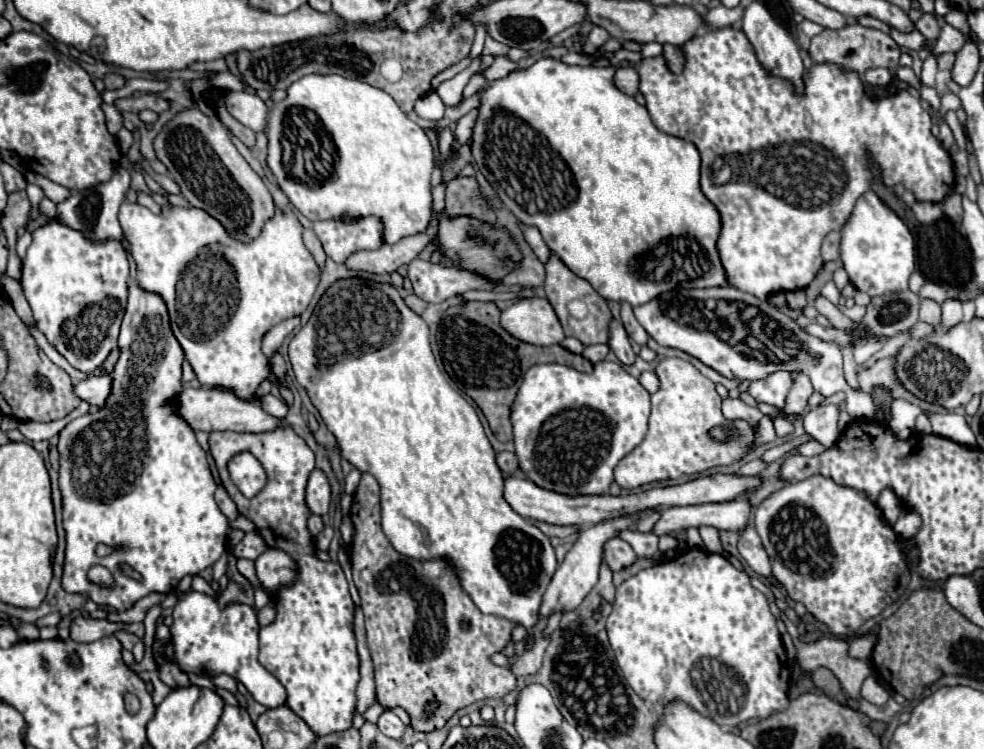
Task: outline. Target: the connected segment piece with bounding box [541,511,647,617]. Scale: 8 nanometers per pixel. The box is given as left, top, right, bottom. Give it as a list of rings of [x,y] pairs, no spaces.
[[[639,511],[635,515],[621,515],[615,519],[605,519],[597,525],[587,527],[577,543],[573,545],[573,549],[565,555],[565,561],[557,567],[545,595],[543,595],[543,603],[541,603],[541,615],[549,617],[553,611],[569,611],[569,607],[579,607],[579,603],[585,599],[585,595],[591,591],[591,587],[597,583],[597,573],[599,573],[599,565],[603,561],[603,545],[617,537],[621,531],[635,531],[637,523],[641,521],[641,517],[647,511]]]

